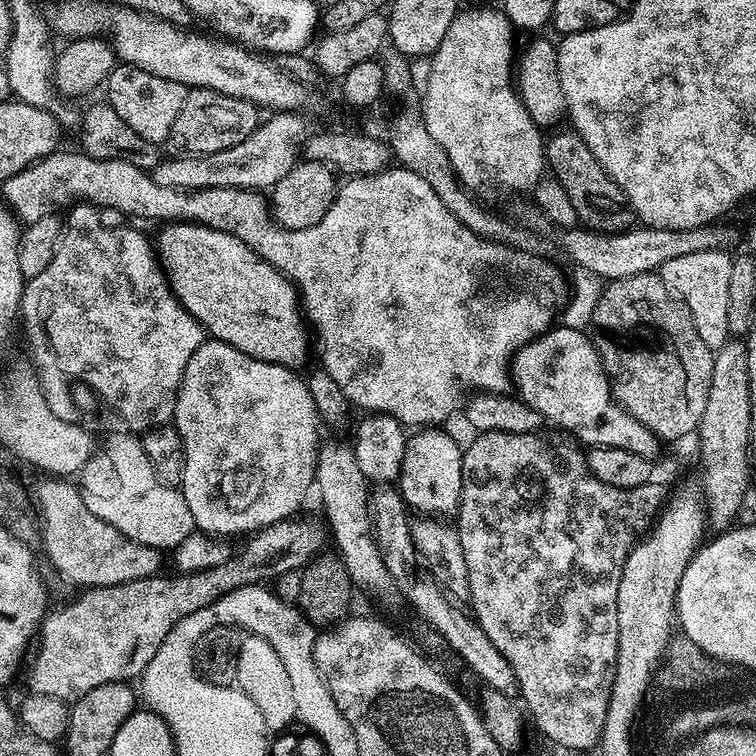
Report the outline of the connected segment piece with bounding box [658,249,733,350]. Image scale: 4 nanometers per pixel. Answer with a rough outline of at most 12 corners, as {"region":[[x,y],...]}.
{"region":[[714,249],[670,258],[662,282],[713,350],[730,336],[733,257]]}

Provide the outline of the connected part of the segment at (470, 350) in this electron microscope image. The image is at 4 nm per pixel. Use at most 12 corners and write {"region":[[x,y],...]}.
{"region":[[54,151],[25,225],[85,200],[234,234],[296,285],[365,413],[507,393],[570,296],[389,166],[281,228],[250,188]]}

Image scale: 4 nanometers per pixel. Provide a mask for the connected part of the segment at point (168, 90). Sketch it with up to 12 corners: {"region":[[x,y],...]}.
{"region":[[123,62],[107,103],[157,146],[188,93],[183,84]]}

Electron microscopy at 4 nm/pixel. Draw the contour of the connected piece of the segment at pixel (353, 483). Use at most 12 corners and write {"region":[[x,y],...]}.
{"region":[[321,443],[315,487],[357,589],[392,592],[370,482],[351,443]]}

